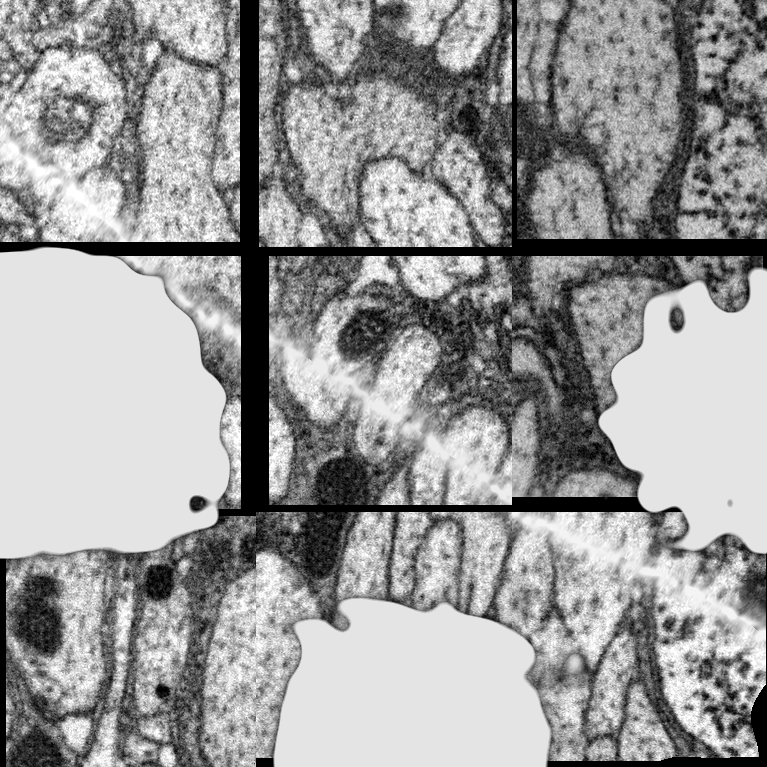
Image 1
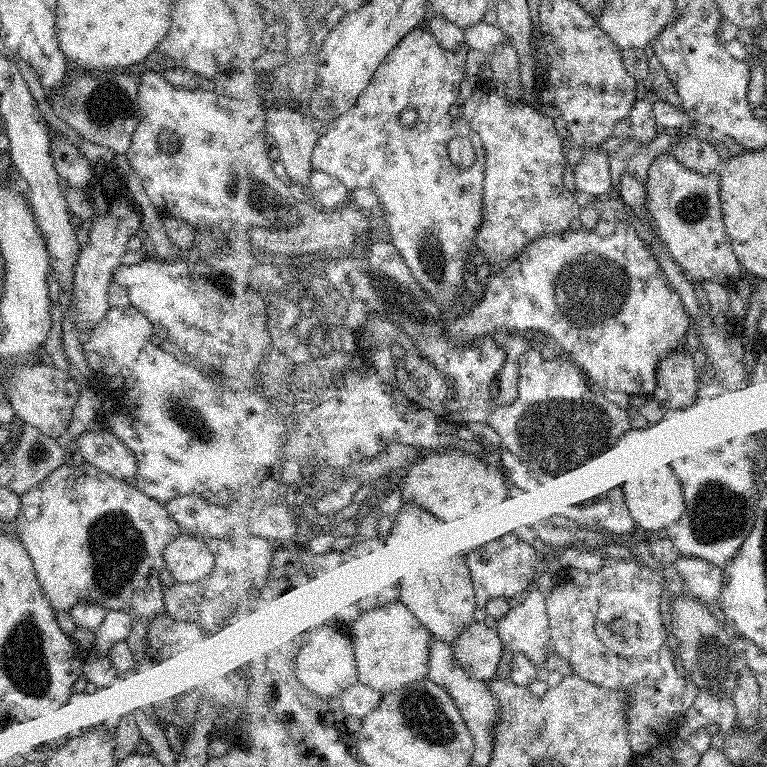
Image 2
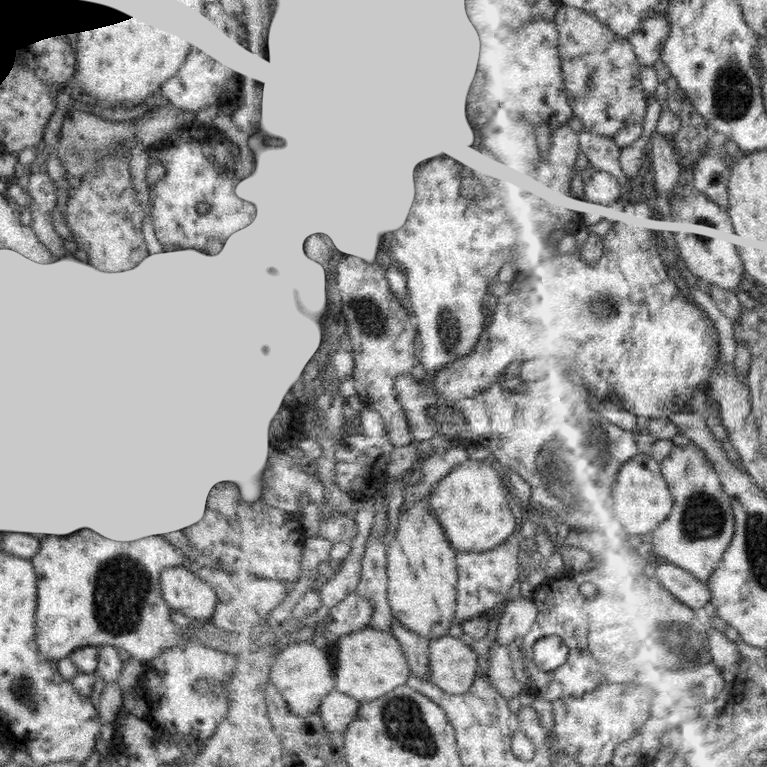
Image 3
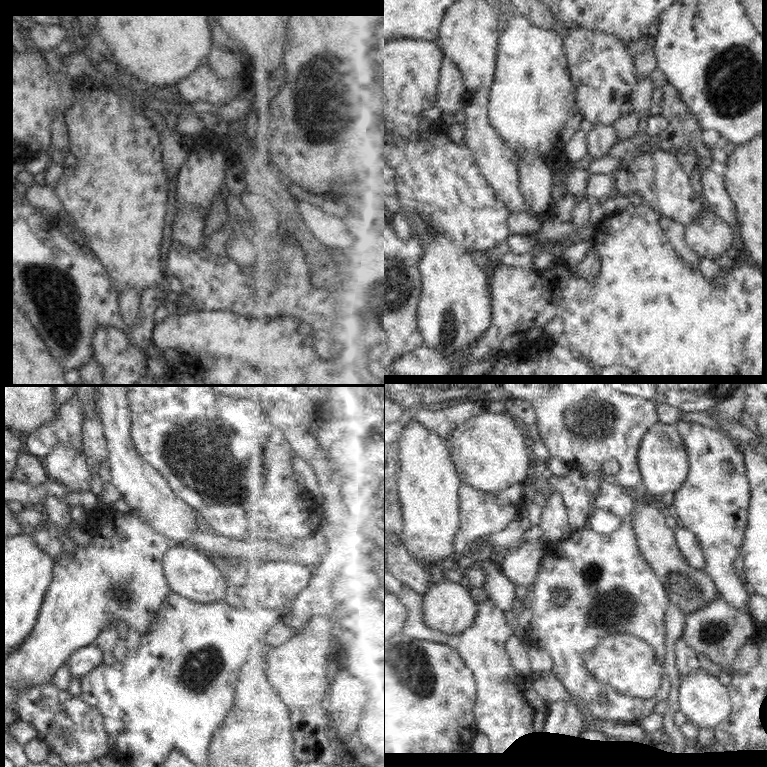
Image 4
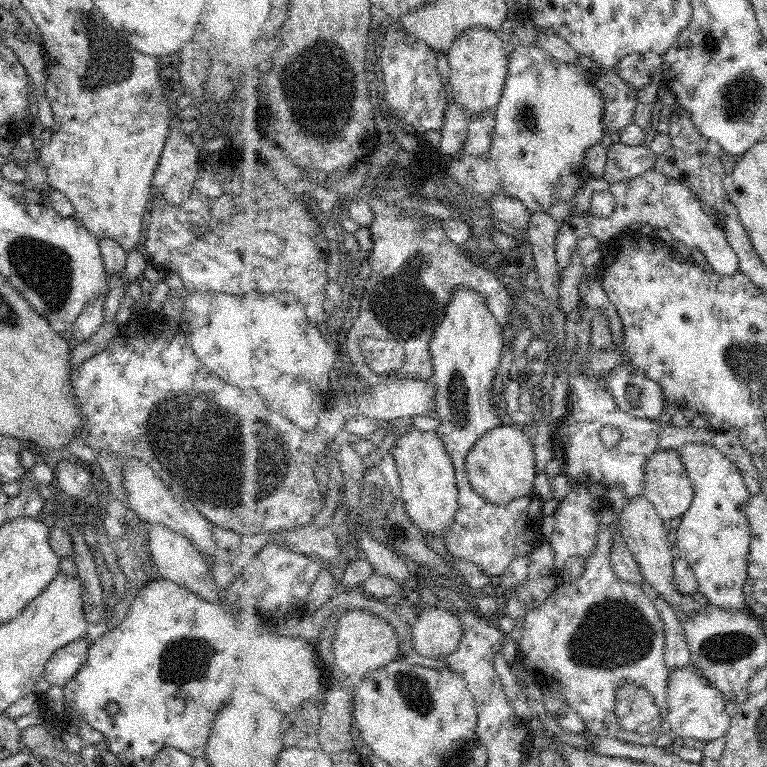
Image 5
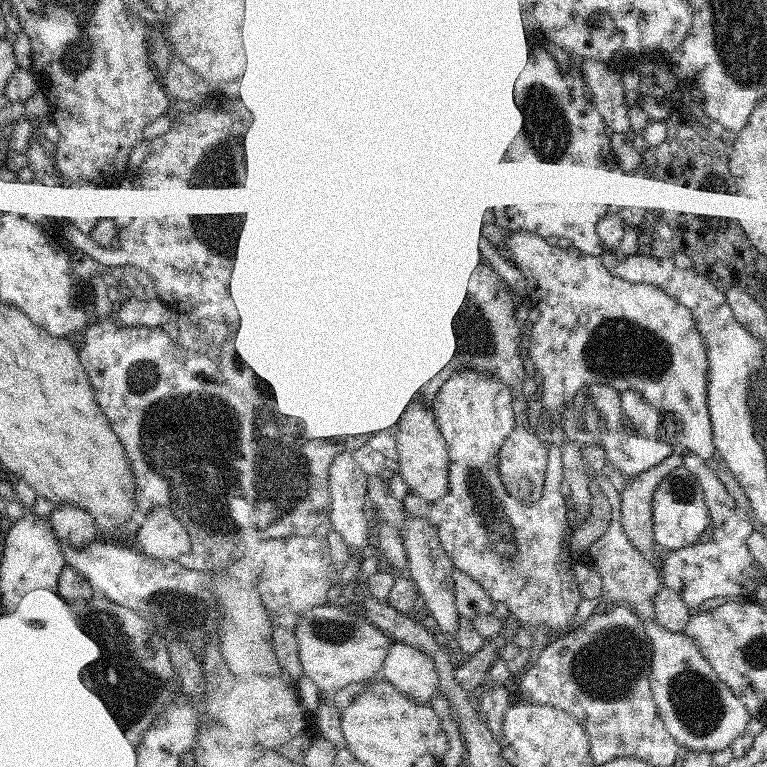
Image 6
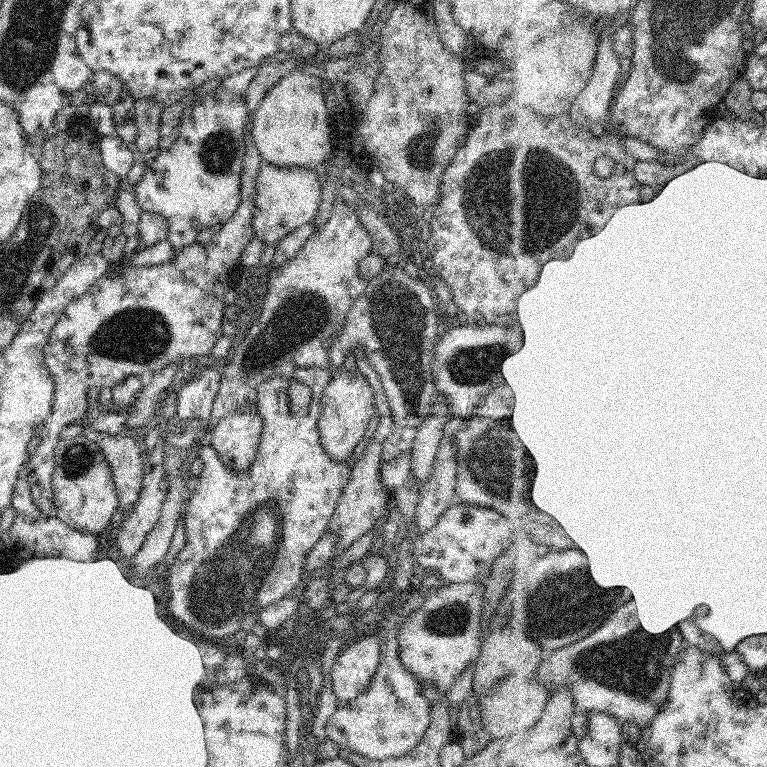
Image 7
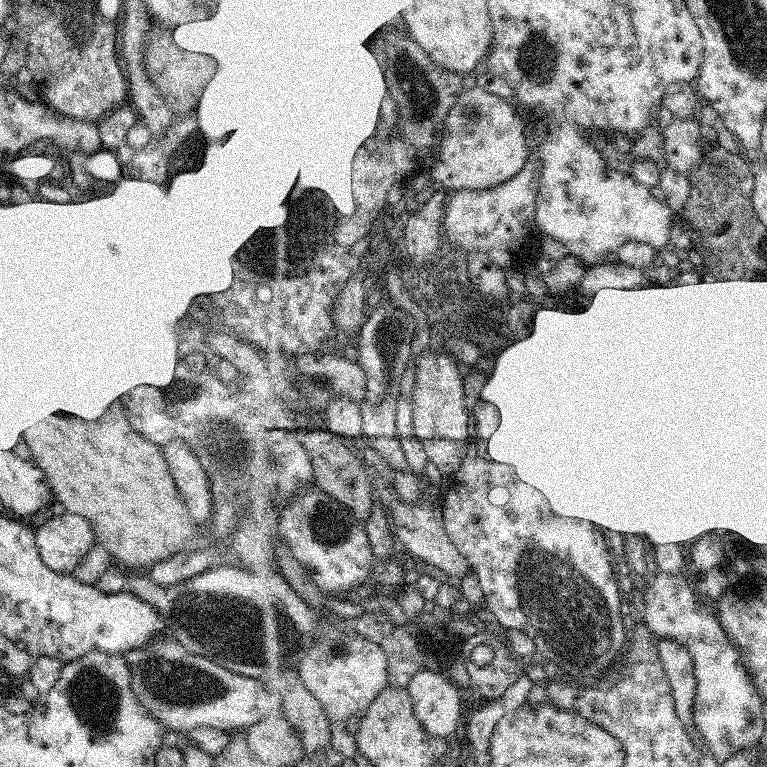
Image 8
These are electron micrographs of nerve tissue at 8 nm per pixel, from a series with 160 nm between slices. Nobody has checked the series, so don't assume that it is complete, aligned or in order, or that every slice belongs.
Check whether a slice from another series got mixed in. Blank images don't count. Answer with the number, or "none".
1

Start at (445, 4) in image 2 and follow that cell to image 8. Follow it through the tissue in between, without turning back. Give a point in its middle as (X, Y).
(483, 148)

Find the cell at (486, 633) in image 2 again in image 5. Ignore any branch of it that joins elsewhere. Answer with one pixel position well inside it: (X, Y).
(437, 633)

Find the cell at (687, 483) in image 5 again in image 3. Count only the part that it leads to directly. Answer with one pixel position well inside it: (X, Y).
(641, 494)

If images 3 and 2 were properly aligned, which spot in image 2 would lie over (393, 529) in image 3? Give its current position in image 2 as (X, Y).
(393, 492)

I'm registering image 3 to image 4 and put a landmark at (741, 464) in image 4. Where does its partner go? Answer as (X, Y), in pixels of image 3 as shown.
(728, 503)

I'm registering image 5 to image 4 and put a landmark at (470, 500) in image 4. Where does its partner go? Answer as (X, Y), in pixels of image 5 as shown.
(469, 522)

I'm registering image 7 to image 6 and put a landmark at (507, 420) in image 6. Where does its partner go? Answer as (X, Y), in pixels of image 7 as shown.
(258, 404)

